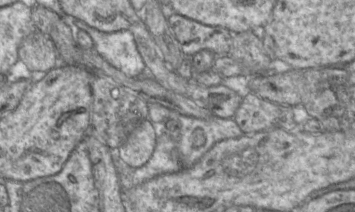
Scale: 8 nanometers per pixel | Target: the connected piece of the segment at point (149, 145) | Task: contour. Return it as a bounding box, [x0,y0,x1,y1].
[118,119,156,168]

